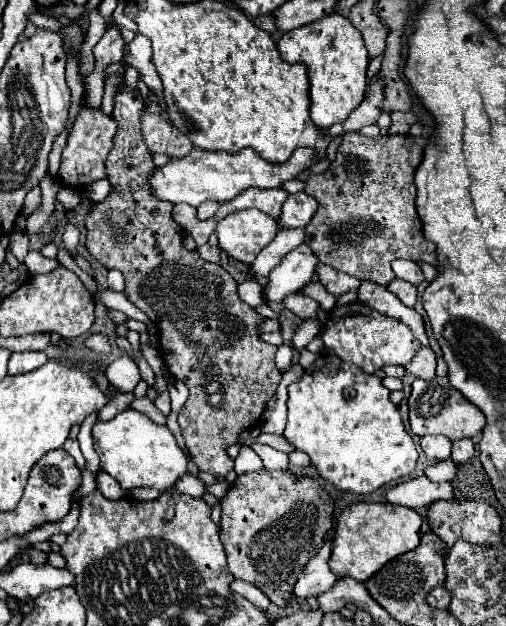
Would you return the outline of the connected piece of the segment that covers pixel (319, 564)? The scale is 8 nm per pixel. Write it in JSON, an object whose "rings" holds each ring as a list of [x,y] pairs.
{"rings":[[[328,534],[324,538],[322,548],[318,550],[318,554],[304,566],[304,570],[298,576],[298,582],[294,586],[294,594],[298,598],[308,598],[308,596],[318,596],[322,592],[326,592],[338,578],[336,574],[330,570],[328,560],[330,560],[330,552],[332,552],[332,534]]]}

